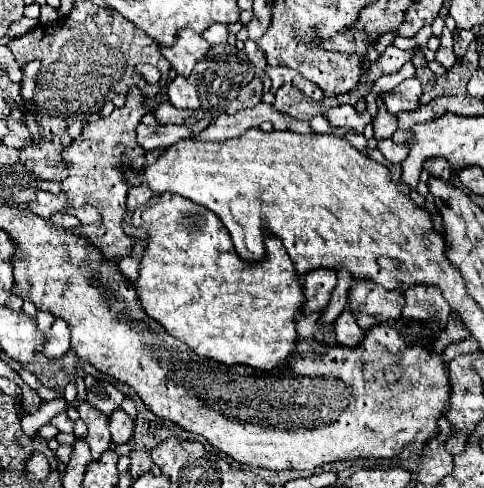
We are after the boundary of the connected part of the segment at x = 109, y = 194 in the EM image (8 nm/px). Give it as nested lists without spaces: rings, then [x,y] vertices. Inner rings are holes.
[[[135,86],[131,92],[127,92],[127,102],[123,108],[115,108],[109,116],[99,118],[93,124],[87,124],[69,146],[63,148],[61,156],[69,170],[69,176],[61,182],[61,192],[67,196],[67,204],[73,208],[91,204],[101,214],[99,226],[79,226],[79,236],[85,238],[89,244],[97,246],[99,252],[119,262],[127,254],[131,254],[133,239],[126,235],[121,227],[123,214],[127,210],[127,190],[129,184],[123,180],[121,168],[135,168],[137,172],[143,170],[145,164],[145,152],[135,140],[135,128],[141,124],[141,116],[147,112],[145,98],[141,90]]]

